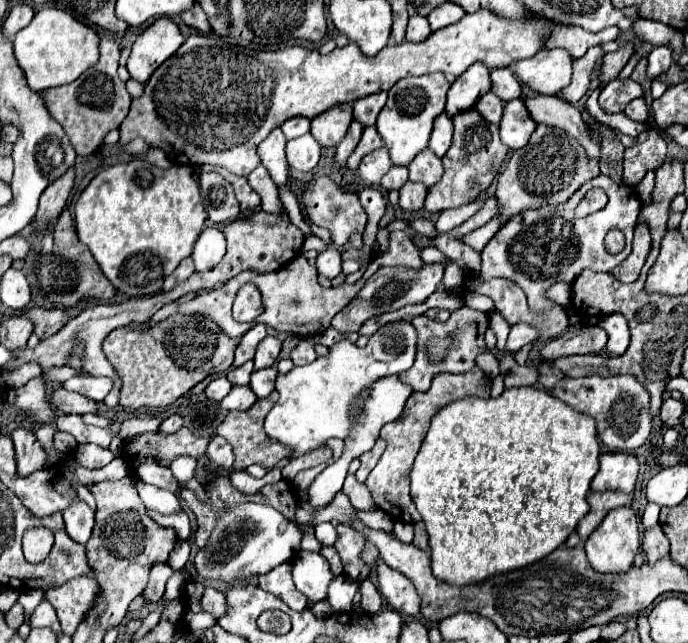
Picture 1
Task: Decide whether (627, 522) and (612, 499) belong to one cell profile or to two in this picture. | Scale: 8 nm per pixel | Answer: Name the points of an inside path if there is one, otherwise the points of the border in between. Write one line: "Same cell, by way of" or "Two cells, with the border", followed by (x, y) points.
Two cells, with the border (583, 543), (602, 523), (602, 520), (604, 520), (610, 510), (622, 506), (631, 507)

